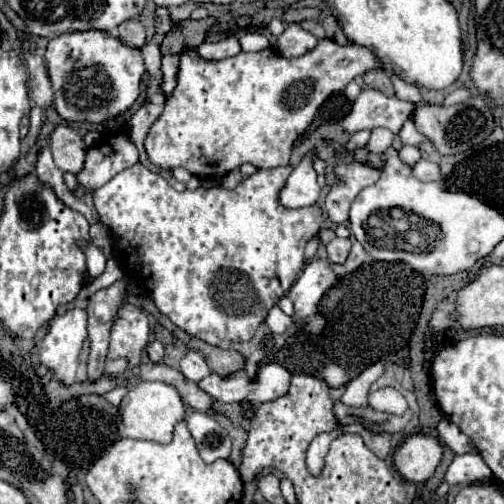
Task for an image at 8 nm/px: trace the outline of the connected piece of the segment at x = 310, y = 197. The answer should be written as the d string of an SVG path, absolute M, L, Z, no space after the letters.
M310 150L308 154L302 156L300 164L292 170L284 190L280 192L280 202L282 206L288 208L304 208L312 206L320 198L320 186L316 180L316 170L314 170L314 158L316 150Z

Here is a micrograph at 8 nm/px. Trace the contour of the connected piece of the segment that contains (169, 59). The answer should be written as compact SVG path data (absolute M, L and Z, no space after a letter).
M164 56L162 58L162 72L164 72L164 84L162 90L166 96L170 96L170 92L176 86L176 70L178 70L178 62L180 56Z

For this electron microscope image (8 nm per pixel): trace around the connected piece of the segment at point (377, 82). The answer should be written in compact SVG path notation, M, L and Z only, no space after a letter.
M374 68L374 70L368 70L364 76L362 76L364 84L368 84L370 88L376 88L388 96L394 96L394 88L392 88L392 82L390 82L390 74L382 68Z

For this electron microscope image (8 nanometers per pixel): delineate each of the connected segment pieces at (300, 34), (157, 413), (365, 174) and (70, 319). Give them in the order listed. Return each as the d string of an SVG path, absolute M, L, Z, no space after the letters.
M288 24L286 30L278 36L274 50L284 58L296 58L316 48L316 44L318 44L318 38L306 32L304 28L300 28L300 24Z
M140 382L128 390L124 396L120 410L118 432L122 438L136 438L136 440L152 440L160 444L168 444L172 440L172 432L176 422L186 418L186 406L178 394L178 390L164 382Z
M352 162L352 164L338 164L336 176L338 184L328 192L324 212L334 224L344 224L348 222L350 204L354 202L358 192L364 190L366 186L372 186L380 178L380 172L370 168L368 164Z
M74 308L60 318L52 320L44 342L40 344L40 362L54 372L58 382L70 386L76 382L76 368L78 368L78 354L82 342L86 340L86 318L82 308Z

